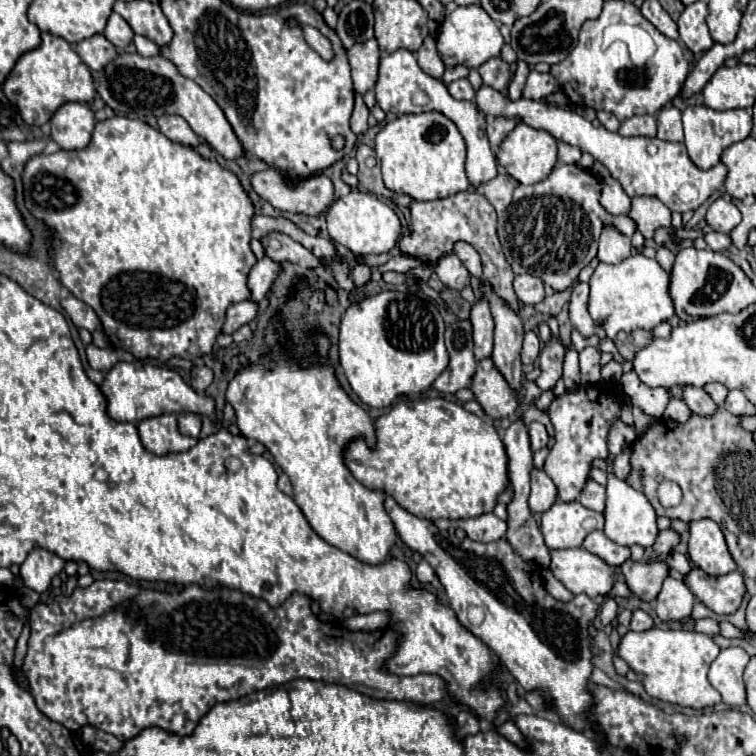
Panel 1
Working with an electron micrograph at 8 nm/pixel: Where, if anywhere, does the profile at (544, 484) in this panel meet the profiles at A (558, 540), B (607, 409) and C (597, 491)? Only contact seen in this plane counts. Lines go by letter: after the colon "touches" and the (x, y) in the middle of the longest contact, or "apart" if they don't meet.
A: touches (549, 507)
B: touches (551, 481)
C: apart

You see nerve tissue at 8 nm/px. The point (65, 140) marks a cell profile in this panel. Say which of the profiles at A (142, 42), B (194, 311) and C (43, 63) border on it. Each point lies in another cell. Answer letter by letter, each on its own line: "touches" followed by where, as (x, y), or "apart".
A: apart
B: touches (86, 145)
C: touches (65, 103)

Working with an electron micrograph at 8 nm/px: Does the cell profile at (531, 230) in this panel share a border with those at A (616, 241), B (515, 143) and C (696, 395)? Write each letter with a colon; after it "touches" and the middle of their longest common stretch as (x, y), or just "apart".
A: touches (601, 232)
B: touches (531, 183)
C: apart

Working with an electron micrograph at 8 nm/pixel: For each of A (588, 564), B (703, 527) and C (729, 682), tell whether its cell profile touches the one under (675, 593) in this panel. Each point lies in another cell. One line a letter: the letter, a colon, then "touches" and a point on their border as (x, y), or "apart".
A: apart
B: apart
C: apart

